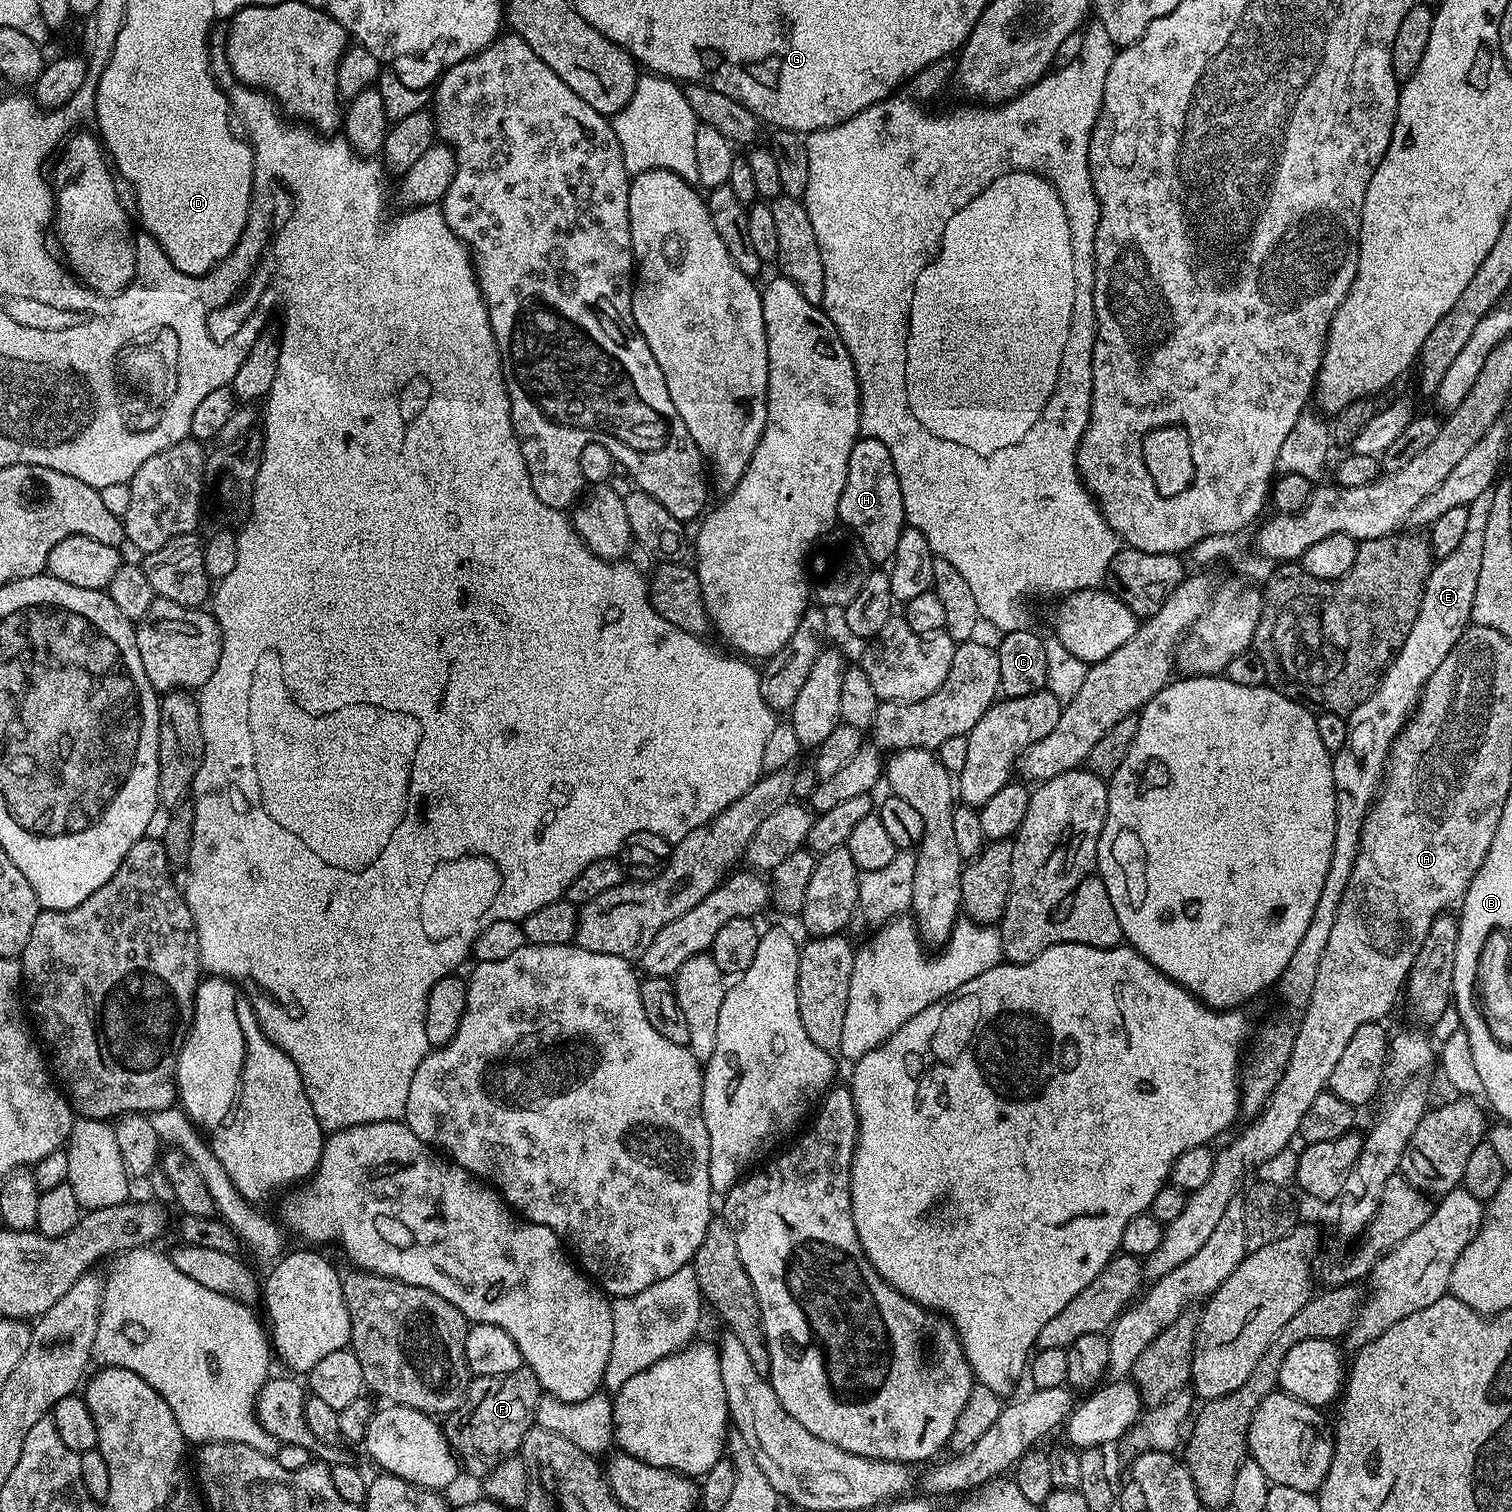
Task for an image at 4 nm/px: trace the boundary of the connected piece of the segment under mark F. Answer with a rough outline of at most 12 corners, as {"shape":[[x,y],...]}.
{"shape":[[525,1366],[478,1376],[442,1427],[489,1476],[521,1451],[542,1389]]}

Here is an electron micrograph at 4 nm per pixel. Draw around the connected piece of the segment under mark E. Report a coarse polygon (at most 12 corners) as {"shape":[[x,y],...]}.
{"shape":[[1491,491],[1433,563],[1418,618],[1332,757],[1330,870],[1278,981],[1303,1013],[1392,744],[1469,627]]}

